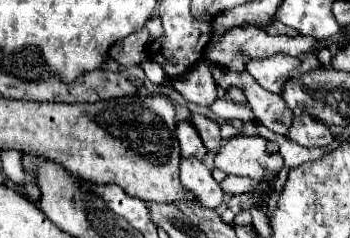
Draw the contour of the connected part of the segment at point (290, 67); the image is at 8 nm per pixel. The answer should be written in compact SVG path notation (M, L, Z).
M275 53L271 57L259 57L253 61L247 61L247 73L251 73L257 83L273 93L281 93L283 85L293 79L301 77L303 73L317 71L321 67L315 53L303 53L297 57Z

